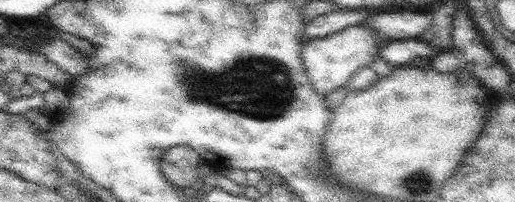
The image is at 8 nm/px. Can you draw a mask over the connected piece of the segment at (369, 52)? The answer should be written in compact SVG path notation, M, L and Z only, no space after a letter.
M364 23L349 27L343 32L333 33L329 37L308 39L301 48L301 57L313 89L321 95L338 97L361 68L371 65L375 56L379 55L379 46L383 43L379 35L372 33Z

